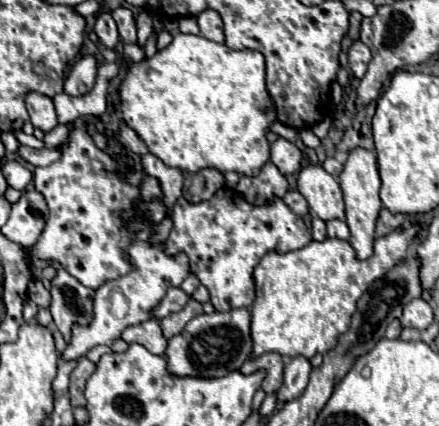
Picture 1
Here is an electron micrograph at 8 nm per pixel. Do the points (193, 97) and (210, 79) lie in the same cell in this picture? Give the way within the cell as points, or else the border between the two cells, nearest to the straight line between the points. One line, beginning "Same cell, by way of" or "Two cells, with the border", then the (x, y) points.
Same cell, by way of (202, 89)

